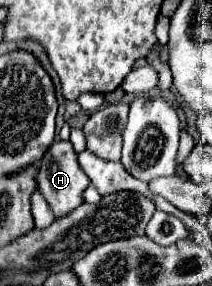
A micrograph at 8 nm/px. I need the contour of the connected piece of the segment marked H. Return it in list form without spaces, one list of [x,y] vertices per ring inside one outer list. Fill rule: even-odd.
[[[59,140],[49,146],[49,152],[45,152],[45,156],[41,158],[37,184],[55,216],[65,216],[83,202],[81,194],[89,186],[89,178],[85,176],[85,172],[81,172],[81,166],[77,164],[77,152],[73,150],[73,144],[69,140]]]

